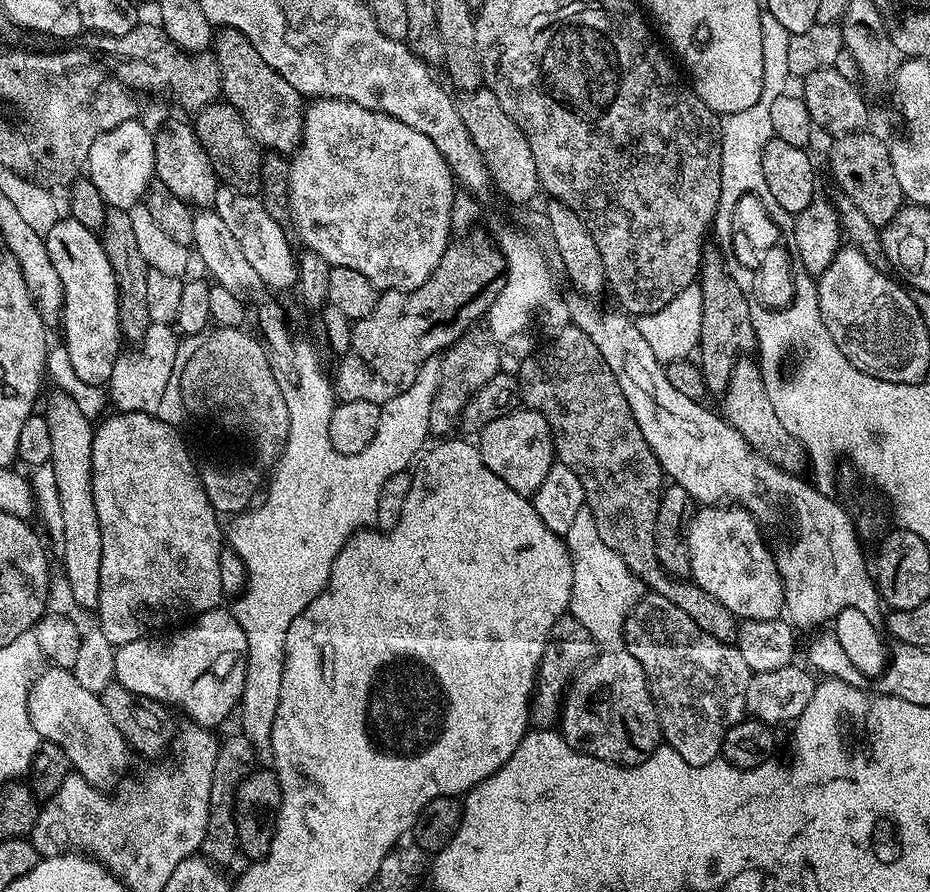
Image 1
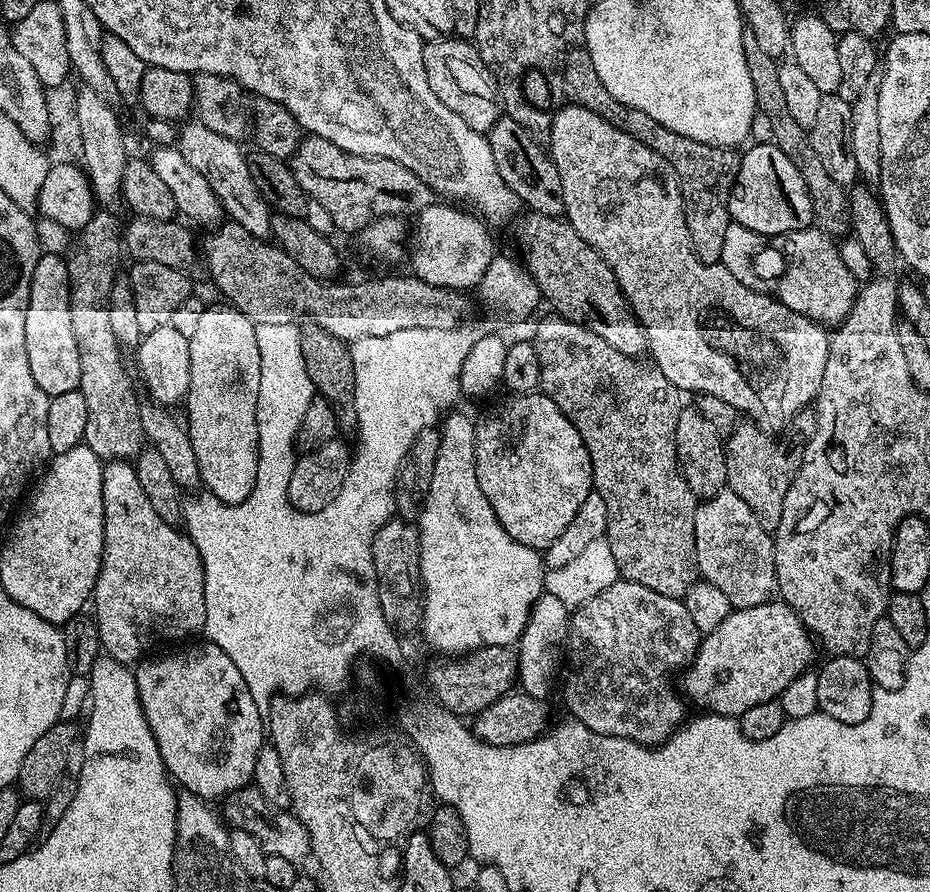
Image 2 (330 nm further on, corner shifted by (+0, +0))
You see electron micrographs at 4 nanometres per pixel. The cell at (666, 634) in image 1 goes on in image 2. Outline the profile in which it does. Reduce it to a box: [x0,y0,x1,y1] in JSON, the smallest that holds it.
[564,578,702,746]

